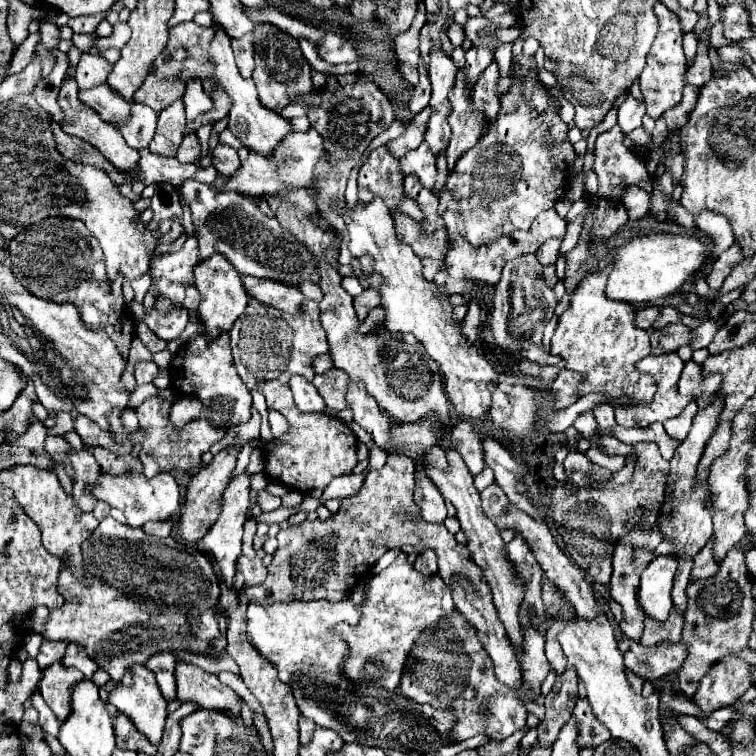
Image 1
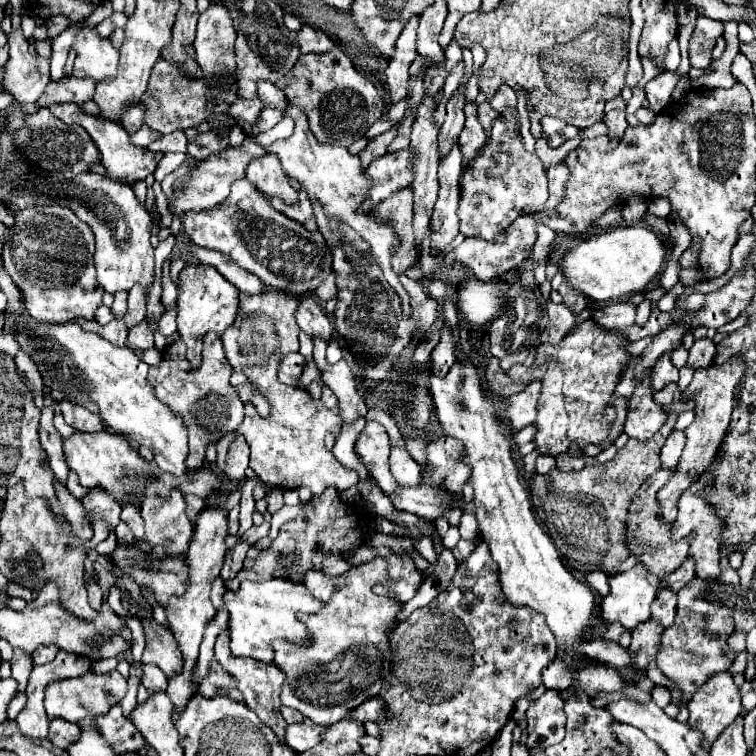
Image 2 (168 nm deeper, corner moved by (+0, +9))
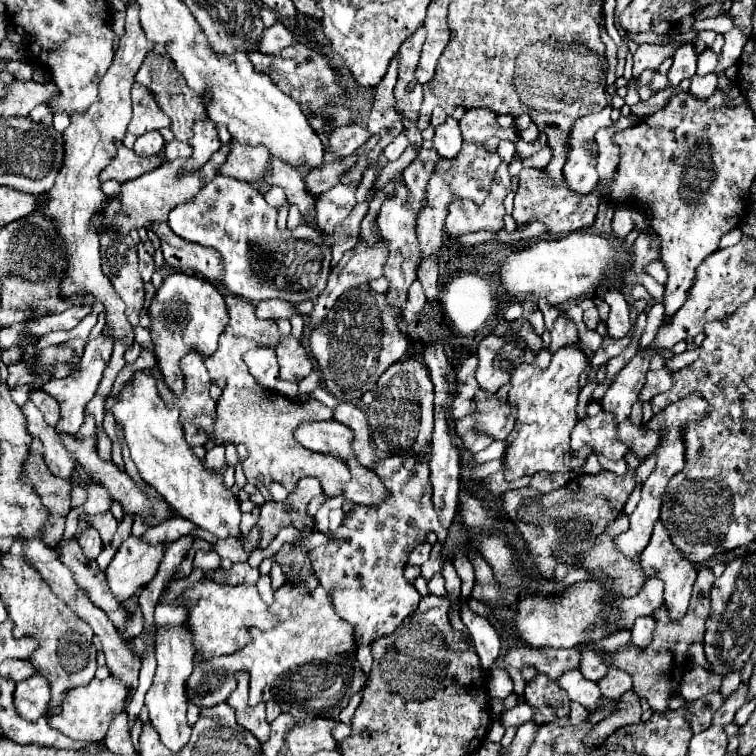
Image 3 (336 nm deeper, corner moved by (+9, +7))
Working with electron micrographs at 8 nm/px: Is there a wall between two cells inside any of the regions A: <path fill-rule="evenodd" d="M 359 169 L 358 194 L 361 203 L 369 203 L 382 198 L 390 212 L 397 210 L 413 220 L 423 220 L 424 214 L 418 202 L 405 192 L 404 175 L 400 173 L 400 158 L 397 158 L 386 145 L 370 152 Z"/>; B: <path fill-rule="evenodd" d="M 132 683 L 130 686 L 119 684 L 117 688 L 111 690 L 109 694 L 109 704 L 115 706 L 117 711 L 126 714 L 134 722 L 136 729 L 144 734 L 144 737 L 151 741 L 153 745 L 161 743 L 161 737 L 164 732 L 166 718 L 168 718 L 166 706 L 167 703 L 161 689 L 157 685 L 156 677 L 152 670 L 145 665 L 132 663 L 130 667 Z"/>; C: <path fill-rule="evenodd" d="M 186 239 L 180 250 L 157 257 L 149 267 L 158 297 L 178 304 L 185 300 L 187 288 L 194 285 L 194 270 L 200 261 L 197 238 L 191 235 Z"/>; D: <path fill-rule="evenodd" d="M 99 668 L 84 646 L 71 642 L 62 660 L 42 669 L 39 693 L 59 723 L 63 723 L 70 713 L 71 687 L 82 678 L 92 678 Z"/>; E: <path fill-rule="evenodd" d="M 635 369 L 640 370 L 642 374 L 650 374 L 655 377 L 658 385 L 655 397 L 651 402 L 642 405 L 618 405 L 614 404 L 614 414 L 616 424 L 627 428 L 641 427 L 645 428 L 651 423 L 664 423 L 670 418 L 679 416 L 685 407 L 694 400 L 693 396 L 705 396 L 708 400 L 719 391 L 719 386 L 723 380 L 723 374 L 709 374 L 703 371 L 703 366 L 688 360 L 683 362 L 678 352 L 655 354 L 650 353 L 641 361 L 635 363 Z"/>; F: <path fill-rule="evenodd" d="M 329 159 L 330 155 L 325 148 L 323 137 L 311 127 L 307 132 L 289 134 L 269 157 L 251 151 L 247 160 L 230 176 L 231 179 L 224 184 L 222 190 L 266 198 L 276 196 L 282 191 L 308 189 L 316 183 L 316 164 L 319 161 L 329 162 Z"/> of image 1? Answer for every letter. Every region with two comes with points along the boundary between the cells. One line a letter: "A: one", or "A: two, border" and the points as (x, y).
A: one
B: one
C: one
D: two, border (59, 661), (66, 666), (75, 667), (84, 677)
E: two, border (685, 362), (677, 386), (683, 394), (693, 395)
F: one

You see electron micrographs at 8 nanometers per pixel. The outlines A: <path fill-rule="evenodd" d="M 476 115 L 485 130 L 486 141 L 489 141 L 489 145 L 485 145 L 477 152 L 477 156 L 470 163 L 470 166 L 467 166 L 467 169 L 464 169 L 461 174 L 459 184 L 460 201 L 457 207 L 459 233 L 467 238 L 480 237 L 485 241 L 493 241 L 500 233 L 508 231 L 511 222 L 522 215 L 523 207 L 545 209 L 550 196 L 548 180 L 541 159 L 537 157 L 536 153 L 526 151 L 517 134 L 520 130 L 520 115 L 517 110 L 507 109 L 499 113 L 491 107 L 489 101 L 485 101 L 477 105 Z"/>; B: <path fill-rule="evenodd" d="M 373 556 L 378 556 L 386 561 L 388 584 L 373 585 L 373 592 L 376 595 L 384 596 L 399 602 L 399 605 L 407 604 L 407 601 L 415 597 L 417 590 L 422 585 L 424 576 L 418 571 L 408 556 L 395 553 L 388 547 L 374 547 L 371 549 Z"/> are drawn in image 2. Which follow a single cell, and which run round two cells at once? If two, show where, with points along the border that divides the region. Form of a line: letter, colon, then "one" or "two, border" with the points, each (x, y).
A: two, border (502, 113), (492, 123), (489, 141)
B: one

